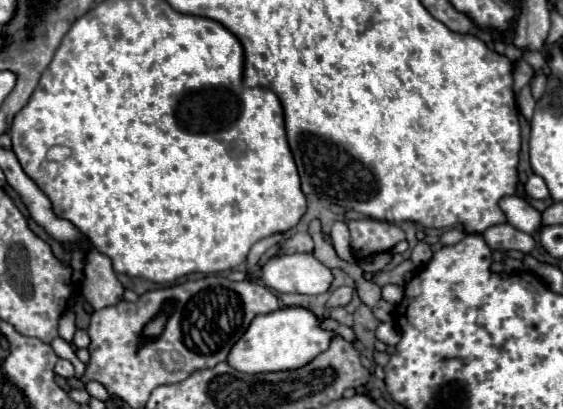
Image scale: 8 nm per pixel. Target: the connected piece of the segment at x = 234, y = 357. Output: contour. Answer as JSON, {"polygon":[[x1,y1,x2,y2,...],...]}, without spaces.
{"polygon":[[303,307,277,309,275,313,255,317,247,333,233,345,227,363,241,373,269,373,269,371,293,371,311,363,319,353,323,353,335,333,331,329,321,329,317,315]]}

